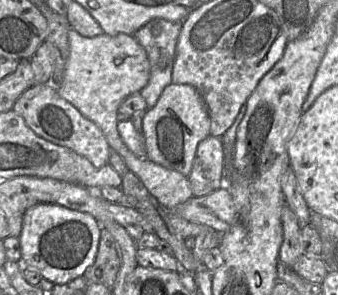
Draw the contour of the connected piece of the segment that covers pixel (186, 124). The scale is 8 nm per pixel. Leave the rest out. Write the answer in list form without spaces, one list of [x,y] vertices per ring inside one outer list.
[[[189,84],[167,85],[156,104],[142,119],[147,159],[188,177],[199,143],[210,134],[210,117],[206,104],[196,88]]]

